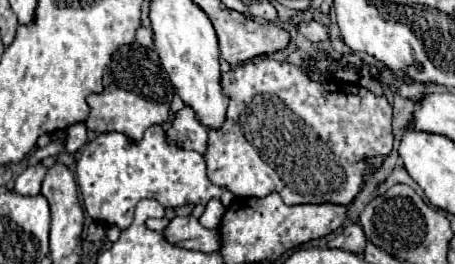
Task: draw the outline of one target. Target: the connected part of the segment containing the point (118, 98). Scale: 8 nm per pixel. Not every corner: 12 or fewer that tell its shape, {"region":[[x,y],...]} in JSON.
{"region":[[121,46],[101,94],[97,134],[141,140],[171,116],[173,84],[157,52]]}

